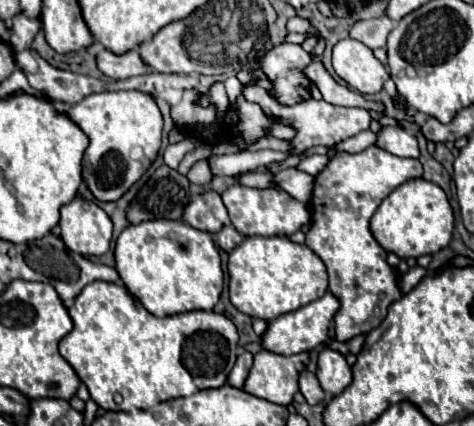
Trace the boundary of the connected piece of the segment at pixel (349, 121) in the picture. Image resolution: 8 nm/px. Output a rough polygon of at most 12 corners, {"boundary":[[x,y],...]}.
{"boundary":[[265,88],[243,96],[297,130],[295,154],[339,144],[367,130],[365,108],[305,100],[281,106]]}

